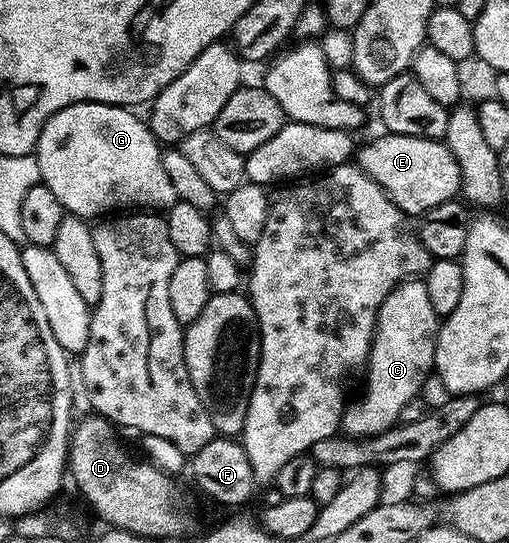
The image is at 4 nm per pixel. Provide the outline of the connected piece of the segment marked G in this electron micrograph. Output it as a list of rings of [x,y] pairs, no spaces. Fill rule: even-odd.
[[[75,103],[44,122],[34,152],[40,182],[62,201],[67,214],[92,221],[121,209],[167,209],[177,202],[174,185],[170,185],[170,177],[166,177],[161,144],[147,122],[136,114],[135,110],[116,107],[112,103]]]

